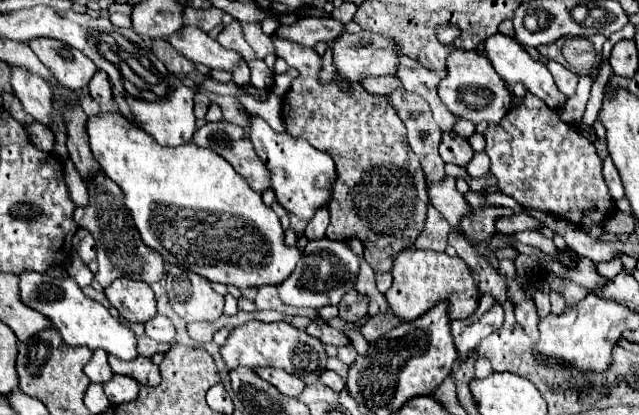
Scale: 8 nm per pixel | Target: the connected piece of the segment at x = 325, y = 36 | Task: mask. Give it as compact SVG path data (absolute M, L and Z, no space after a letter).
M302 17L294 25L280 25L272 35L274 37L284 37L292 43L300 43L306 47L314 47L316 43L334 43L334 39L344 31L344 27L330 19L320 19L320 17Z

